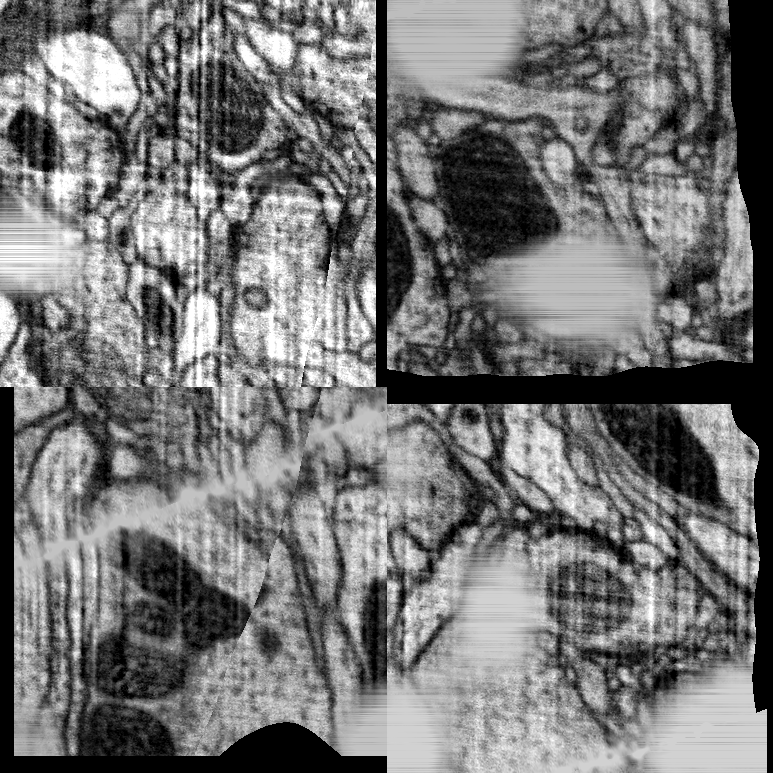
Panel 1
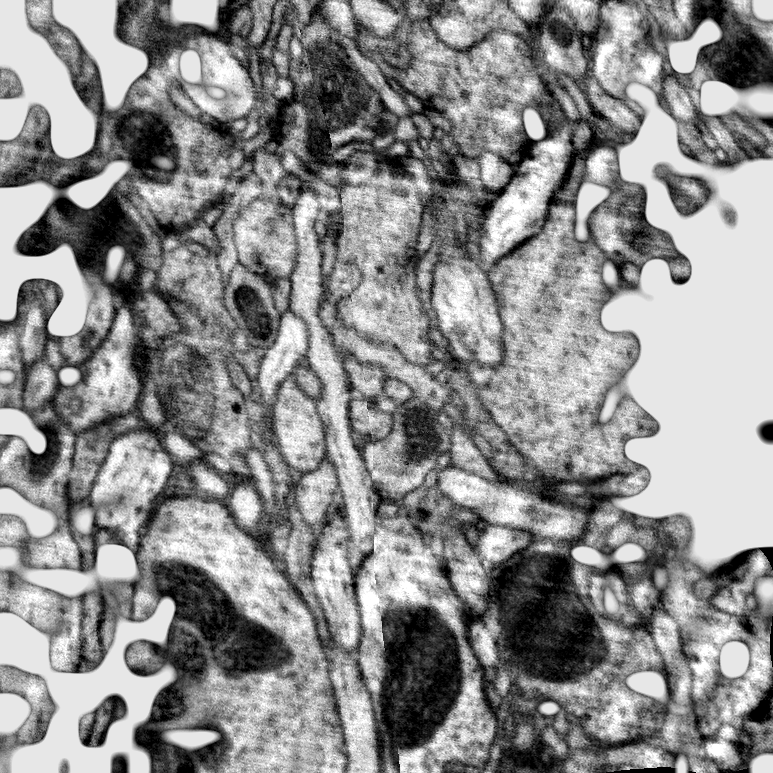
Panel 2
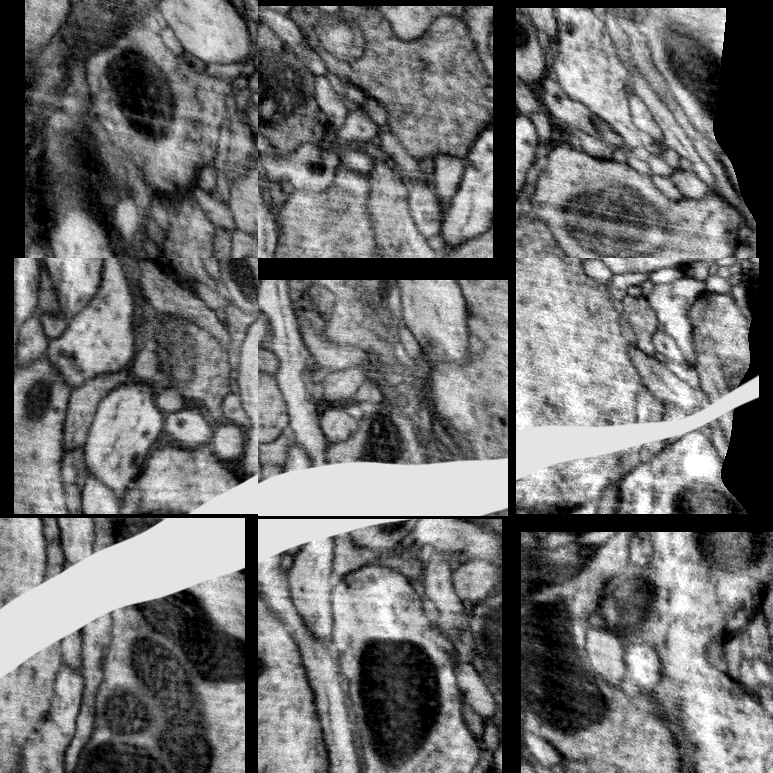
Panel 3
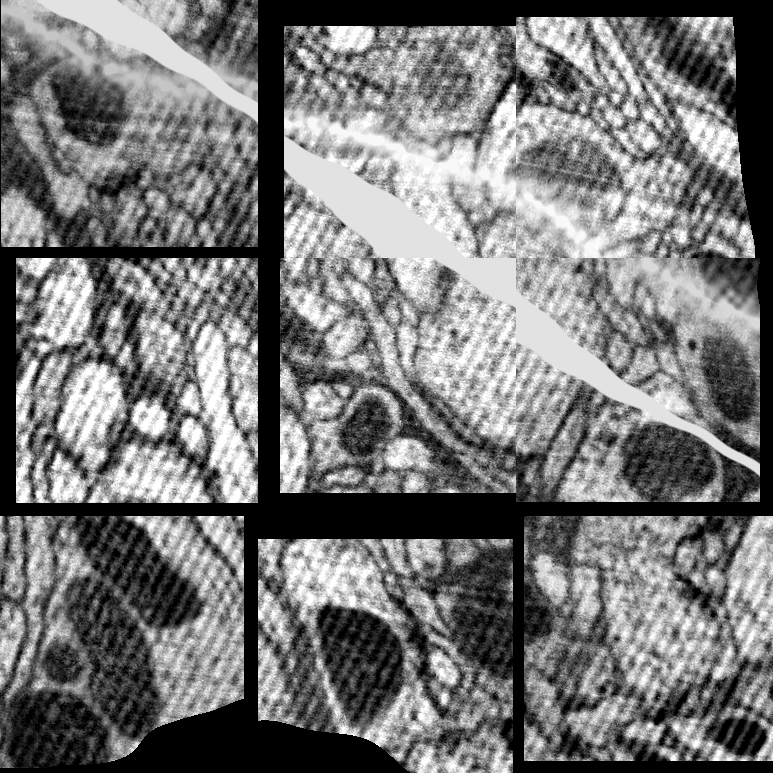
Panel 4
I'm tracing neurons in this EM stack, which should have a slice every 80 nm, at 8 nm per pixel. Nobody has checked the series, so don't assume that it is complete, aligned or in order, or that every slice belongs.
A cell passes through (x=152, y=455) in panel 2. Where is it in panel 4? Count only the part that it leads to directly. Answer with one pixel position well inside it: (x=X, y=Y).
(x=95, y=410)

